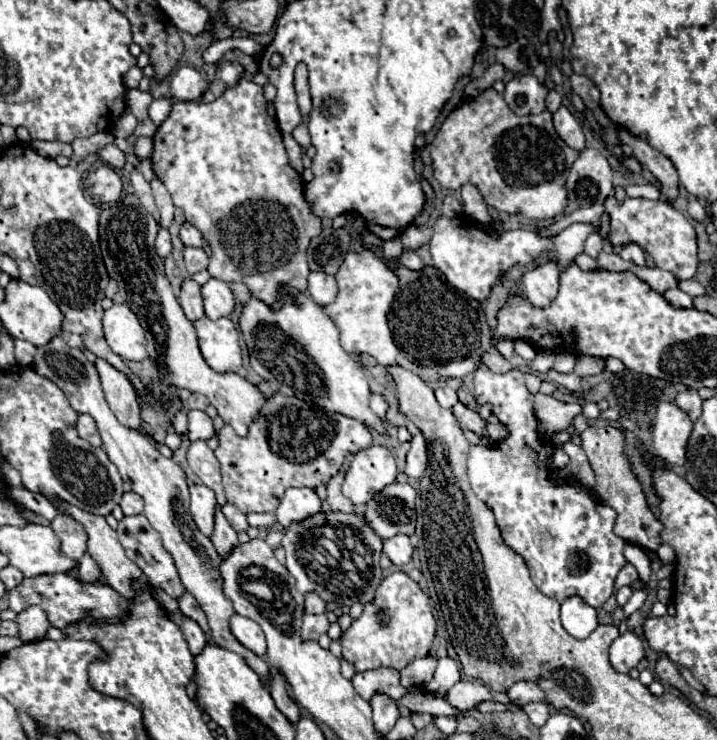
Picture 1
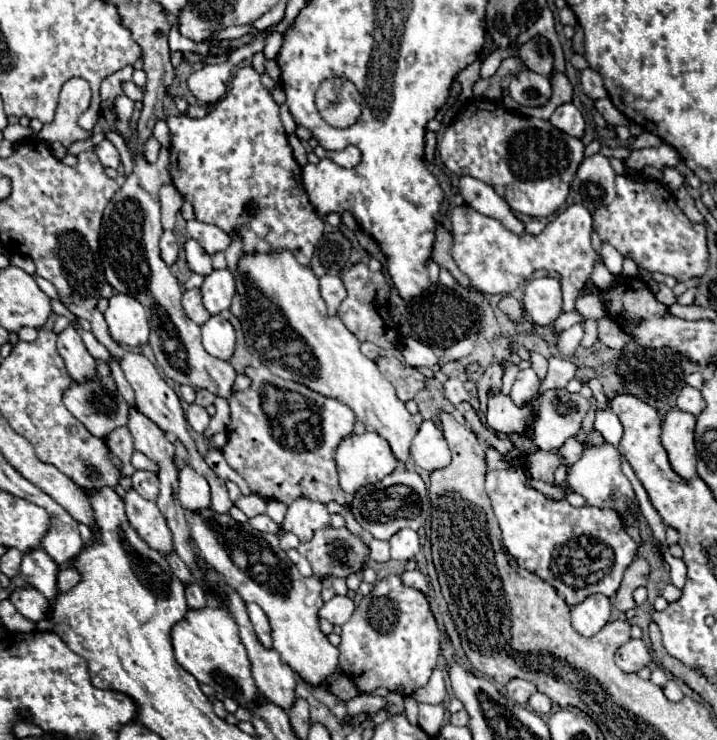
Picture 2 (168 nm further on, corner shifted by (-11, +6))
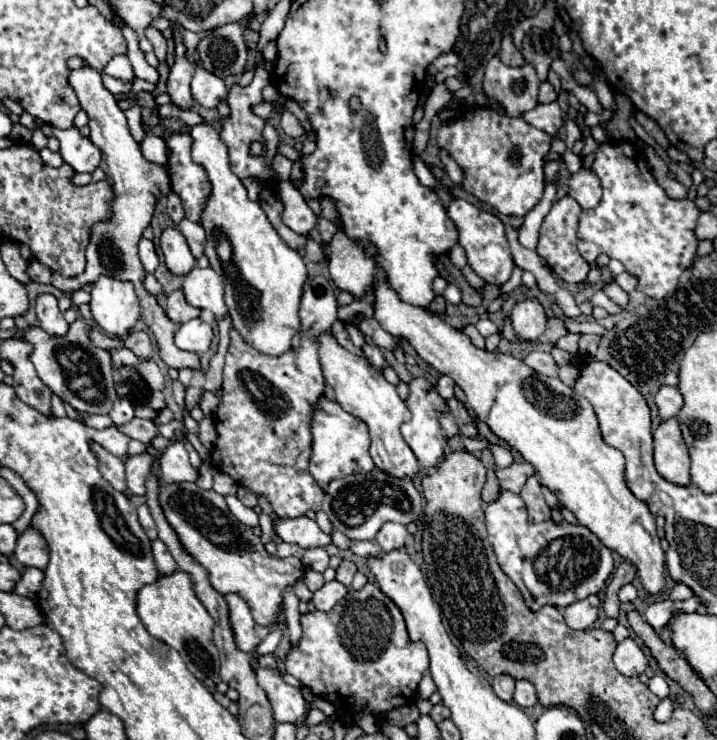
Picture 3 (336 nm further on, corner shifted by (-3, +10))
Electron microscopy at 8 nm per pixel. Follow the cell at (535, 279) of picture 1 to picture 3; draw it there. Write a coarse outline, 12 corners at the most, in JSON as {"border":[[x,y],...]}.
{"border":[[521,299],[511,311],[519,341],[537,341],[547,325],[537,299]]}

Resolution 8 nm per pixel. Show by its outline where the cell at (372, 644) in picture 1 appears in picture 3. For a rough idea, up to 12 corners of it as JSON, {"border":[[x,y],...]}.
{"border":[[375,583],[301,613],[283,671],[335,705],[385,715],[429,655]]}

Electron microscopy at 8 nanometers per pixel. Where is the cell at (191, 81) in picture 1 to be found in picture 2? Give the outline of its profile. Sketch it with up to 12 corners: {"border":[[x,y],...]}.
{"border":[[231,63],[203,65],[187,79],[203,103],[227,93]]}

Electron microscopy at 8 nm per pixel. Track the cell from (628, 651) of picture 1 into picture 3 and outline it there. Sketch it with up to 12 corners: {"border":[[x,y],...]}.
{"border":[[633,639],[617,645],[613,661],[619,673],[641,675],[647,657]]}

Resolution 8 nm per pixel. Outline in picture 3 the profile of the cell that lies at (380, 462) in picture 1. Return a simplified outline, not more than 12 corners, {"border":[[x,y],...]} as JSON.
{"border":[[335,401],[311,417],[309,473],[321,487],[369,473],[367,425]]}

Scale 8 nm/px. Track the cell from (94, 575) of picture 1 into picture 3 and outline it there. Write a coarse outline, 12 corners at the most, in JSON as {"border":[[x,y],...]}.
{"border":[[27,567],[13,591],[31,597],[41,589],[43,571]]}

